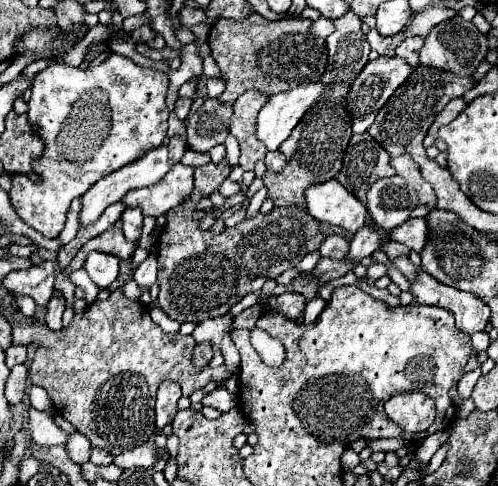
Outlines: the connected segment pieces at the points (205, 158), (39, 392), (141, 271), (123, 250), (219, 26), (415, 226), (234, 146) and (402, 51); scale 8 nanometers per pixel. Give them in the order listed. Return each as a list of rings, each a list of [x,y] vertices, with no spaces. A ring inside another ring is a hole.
[[[188,149],[182,157],[182,163],[184,165],[192,165],[192,167],[198,167],[198,165],[206,165],[210,163],[210,155],[208,153],[196,153],[194,149]]]
[[[33,385],[29,389],[31,405],[39,411],[52,413],[54,410],[53,403],[45,389]]]
[[[148,255],[148,259],[136,269],[134,281],[140,287],[152,287],[158,281],[158,263],[156,263],[154,255]]]
[[[116,221],[110,229],[106,229],[102,235],[90,239],[86,245],[80,247],[80,251],[76,253],[76,257],[72,259],[72,263],[66,267],[66,275],[80,269],[88,257],[90,251],[102,251],[102,253],[110,253],[116,255],[122,261],[128,261],[134,251],[136,251],[136,243],[130,243],[124,235],[122,235],[122,223]]]
[[[258,13],[250,15],[242,23],[220,19],[208,33],[212,57],[226,81],[226,89],[218,99],[232,105],[246,89],[258,89],[274,95],[294,89],[300,83],[318,81],[326,69],[328,55],[324,39],[310,35],[310,23],[310,19],[268,21]]]
[[[408,219],[404,225],[390,231],[392,241],[408,245],[416,253],[422,251],[424,243],[426,243],[426,235],[428,235],[428,227],[426,227],[424,219]]]
[[[230,135],[228,139],[226,139],[226,151],[228,151],[228,163],[230,165],[238,165],[238,157],[240,157],[240,147],[238,147],[238,141]]]
[[[408,37],[396,47],[396,57],[404,59],[410,67],[418,65],[418,51],[422,49],[424,37]]]

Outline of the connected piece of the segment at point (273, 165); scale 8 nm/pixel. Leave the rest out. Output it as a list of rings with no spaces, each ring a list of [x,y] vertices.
[[[268,151],[264,163],[266,163],[266,167],[270,171],[276,171],[278,173],[278,171],[282,171],[286,167],[286,157],[280,151]]]

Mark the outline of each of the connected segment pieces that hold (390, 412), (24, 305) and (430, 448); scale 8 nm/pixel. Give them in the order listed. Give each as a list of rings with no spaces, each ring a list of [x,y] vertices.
[[[402,393],[384,403],[388,419],[410,433],[426,431],[436,419],[436,405],[426,393]]]
[[[16,297],[16,303],[18,303],[22,315],[26,315],[26,317],[34,317],[36,315],[36,303],[30,297]]]
[[[439,431],[427,436],[415,449],[411,460],[429,462],[436,451],[448,441],[449,433],[447,431]]]

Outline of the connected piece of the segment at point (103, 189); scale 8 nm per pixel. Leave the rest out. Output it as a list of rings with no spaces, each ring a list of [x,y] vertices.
[[[160,145],[160,147],[152,149],[152,151],[148,151],[142,159],[138,159],[138,161],[134,161],[134,163],[128,163],[126,167],[122,167],[122,169],[118,169],[118,171],[106,175],[106,177],[102,177],[100,181],[96,181],[96,183],[90,187],[90,191],[86,191],[86,193],[82,195],[80,227],[88,225],[88,223],[94,223],[110,203],[120,201],[128,191],[138,189],[138,187],[154,185],[154,183],[160,181],[170,169],[172,169],[172,163],[168,161],[168,147],[166,147],[166,145]]]

